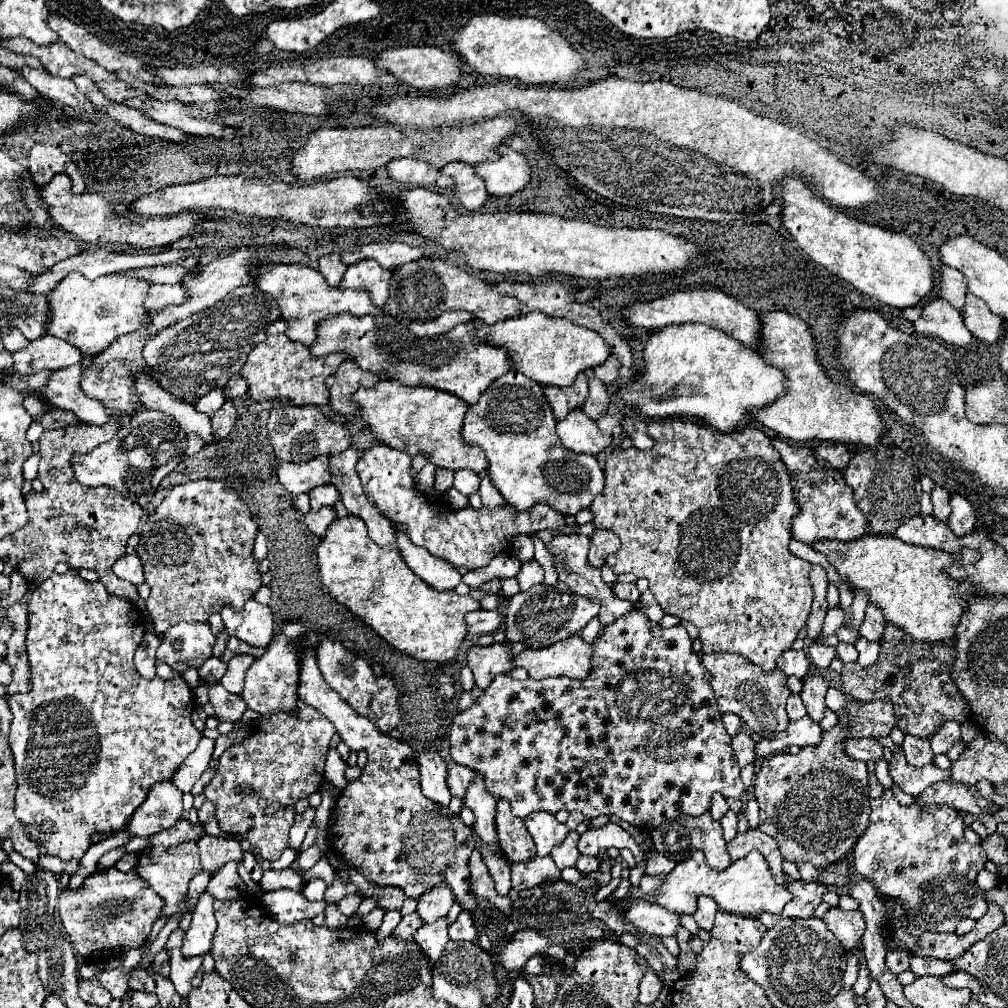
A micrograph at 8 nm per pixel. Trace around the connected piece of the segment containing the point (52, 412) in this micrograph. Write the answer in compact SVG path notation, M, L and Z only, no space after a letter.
M49 408L47 414L39 416L39 422L43 424L43 428L53 430L53 428L63 428L63 426L71 426L71 424L79 424L79 418L69 412L69 410L59 410L59 408Z

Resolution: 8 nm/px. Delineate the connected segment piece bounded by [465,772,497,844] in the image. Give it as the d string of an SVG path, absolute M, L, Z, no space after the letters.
M475 772L475 780L471 780L465 796L465 806L475 812L477 824L473 826L475 832L481 836L485 842L497 842L497 832L495 832L495 798L487 792L483 784L483 774Z

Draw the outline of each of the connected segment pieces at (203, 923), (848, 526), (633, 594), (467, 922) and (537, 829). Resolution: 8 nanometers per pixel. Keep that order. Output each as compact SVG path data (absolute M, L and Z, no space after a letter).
M201 894L197 908L193 912L193 920L189 930L185 932L183 938L183 956L193 958L193 956L205 956L211 948L213 932L217 928L215 916L213 916L213 902L215 898L211 894Z
M773 438L771 444L789 470L793 496L799 504L799 514L791 520L791 536L795 540L811 546L815 540L855 540L871 532L865 514L855 504L853 488L845 484L841 472L827 468L821 460L815 460L813 450L807 446L791 446L781 438Z
M615 584L613 586L613 592L615 592L615 596L619 596L621 600L629 600L629 602L637 602L639 600L639 590L637 590L637 586L635 584Z
M461 912L457 922L449 926L449 938L451 940L475 940L477 938L477 928L467 912Z
M535 812L535 814L527 816L525 828L529 830L529 834L535 840L537 856L549 856L551 848L561 844L565 840L565 836L569 834L567 826L557 822L555 816L549 812Z

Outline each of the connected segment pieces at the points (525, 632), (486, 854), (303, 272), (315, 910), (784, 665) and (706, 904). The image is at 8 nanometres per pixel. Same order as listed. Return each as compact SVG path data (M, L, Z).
M563 582L553 586L535 584L527 592L515 594L507 604L505 634L509 642L523 642L527 648L547 648L559 640L565 640L581 632L591 618L599 614L599 604L571 592Z
M481 842L481 856L483 862L487 864L493 880L495 880L495 890L505 896L511 890L511 870L509 870L509 862L503 856L503 852L491 852L491 848L487 848L487 844Z
M263 260L257 264L251 264L251 274L255 276L255 286L277 302L281 310L281 318L287 322L287 338L293 342L301 342L305 346L311 346L317 340L317 334L315 334L317 324L329 316L335 316L341 312L351 312L355 316L383 314L383 310L371 302L367 292L331 288L327 286L325 278L315 268L309 268L309 266L273 264L273 262Z
M275 890L267 892L263 898L265 910L275 918L277 922L297 922L303 918L315 918L317 914L324 912L327 903L325 900L309 902L301 892L293 890Z
M787 650L779 656L777 660L777 668L785 674L785 676L797 676L797 678L805 678L809 672L809 658L803 650Z
M699 896L697 900L697 910L693 912L695 922L699 924L699 928L703 930L711 930L713 928L713 920L715 920L715 912L717 912L717 904L713 898L709 896Z

